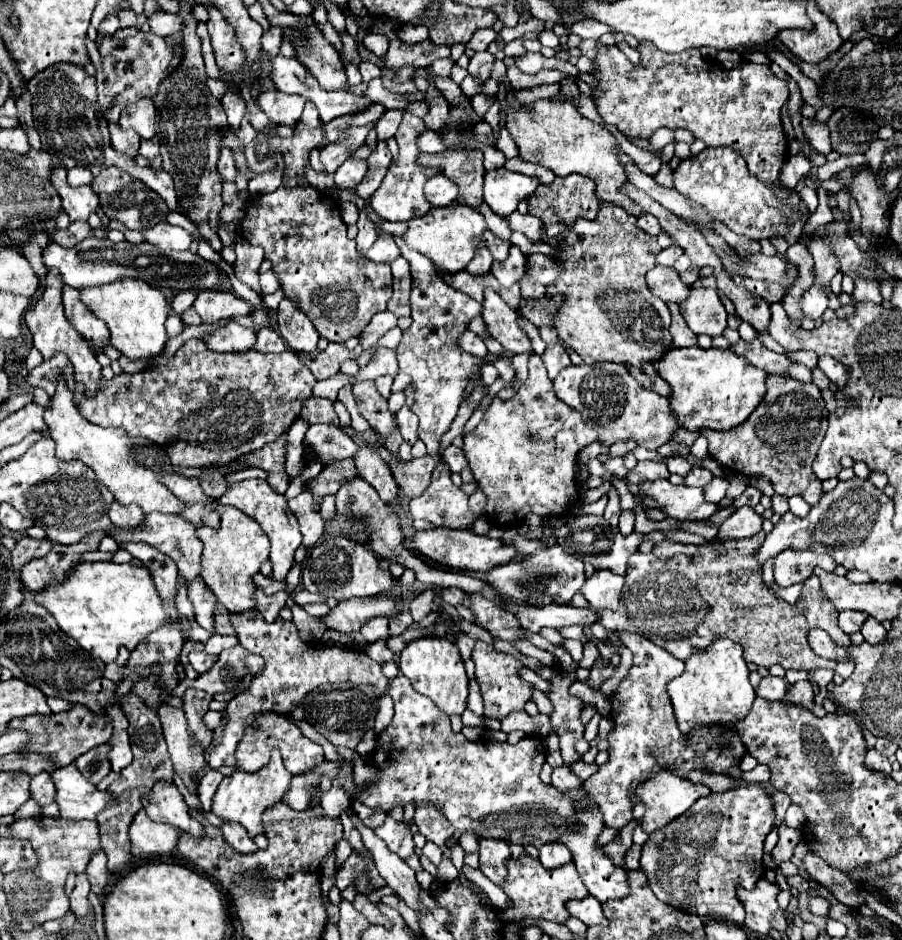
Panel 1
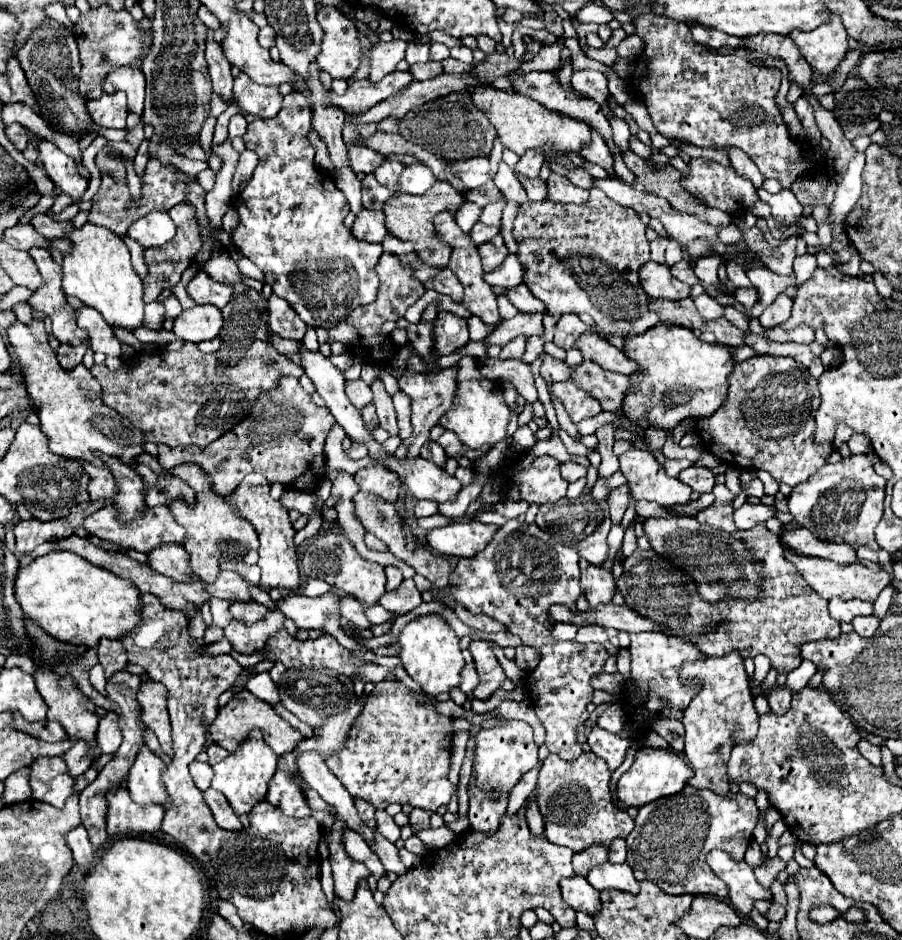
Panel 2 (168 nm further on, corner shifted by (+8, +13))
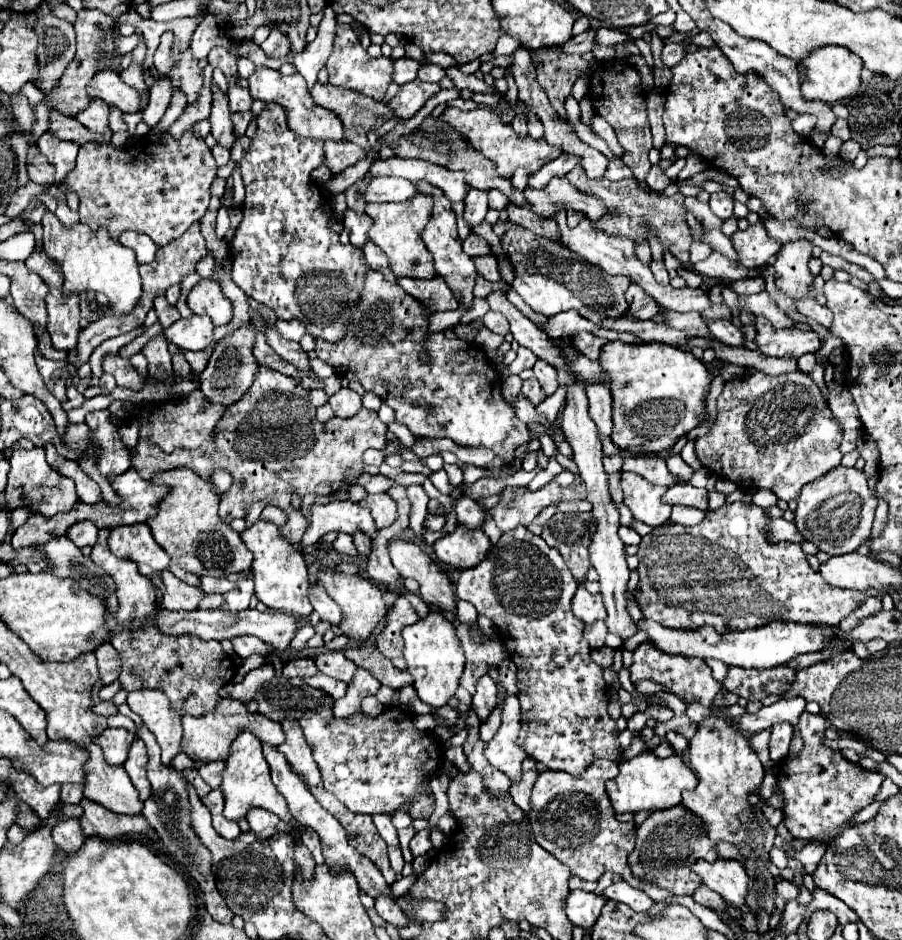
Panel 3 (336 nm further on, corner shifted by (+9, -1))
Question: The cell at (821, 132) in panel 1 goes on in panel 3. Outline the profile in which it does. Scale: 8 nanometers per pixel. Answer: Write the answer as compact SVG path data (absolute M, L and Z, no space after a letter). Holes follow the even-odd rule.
M804 114L804 116L798 116L794 122L792 122L792 128L802 136L802 138L810 138L812 130L814 130L814 116L810 114Z

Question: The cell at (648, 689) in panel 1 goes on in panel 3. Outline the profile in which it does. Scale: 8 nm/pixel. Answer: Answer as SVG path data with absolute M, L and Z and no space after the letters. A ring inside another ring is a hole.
M644 642L644 644L640 644L634 650L634 660L632 660L632 666L630 666L630 676L632 676L634 684L638 680L658 682L668 692L676 694L678 698L694 696L696 702L702 704L702 706L712 706L716 694L722 688L722 684L712 678L712 670L708 668L708 664L704 660L700 660L700 658L674 658L674 656L662 654L660 650L656 650L654 646L650 646L650 642Z

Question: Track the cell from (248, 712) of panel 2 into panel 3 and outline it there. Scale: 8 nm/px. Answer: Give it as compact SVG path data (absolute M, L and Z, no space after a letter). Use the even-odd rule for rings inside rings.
M224 698L218 702L218 708L210 714L204 714L200 718L194 716L182 716L182 726L184 726L184 736L182 736L182 752L186 752L194 762L200 760L202 764L212 762L212 760L226 760L230 754L230 744L234 742L234 738L244 732L250 730L254 732L254 736L264 742L264 744L272 744L272 746L280 746L284 742L284 730L278 722L272 722L270 718L262 716L262 714L254 714L248 712L246 704L240 700L232 700L232 698Z

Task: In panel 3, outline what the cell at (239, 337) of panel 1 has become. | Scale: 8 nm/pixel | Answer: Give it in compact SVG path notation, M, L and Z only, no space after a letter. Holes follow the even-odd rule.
M190 316L164 330L166 338L180 350L206 350L214 342L214 324L210 316Z

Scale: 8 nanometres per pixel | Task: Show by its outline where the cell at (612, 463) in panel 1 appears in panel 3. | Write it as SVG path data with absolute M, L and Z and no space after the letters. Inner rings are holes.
M622 472L622 490L624 504L630 508L636 520L650 526L660 526L670 518L672 506L660 500L666 486L654 486L634 472Z

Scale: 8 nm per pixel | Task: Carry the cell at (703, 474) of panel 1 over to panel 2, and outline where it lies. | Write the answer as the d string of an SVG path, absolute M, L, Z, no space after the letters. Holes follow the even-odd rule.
M665 458L665 462L663 462L663 470L665 470L669 476L677 476L681 470L689 468L691 464L693 464L691 460L669 460L669 458Z

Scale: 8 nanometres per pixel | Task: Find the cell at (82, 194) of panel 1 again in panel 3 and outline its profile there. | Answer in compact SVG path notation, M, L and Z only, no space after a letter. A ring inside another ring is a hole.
M42 134L36 142L42 156L48 158L48 162L54 166L54 184L60 184L68 172L76 166L76 154L80 146L74 146L74 142L58 142L58 138L50 138L50 134Z

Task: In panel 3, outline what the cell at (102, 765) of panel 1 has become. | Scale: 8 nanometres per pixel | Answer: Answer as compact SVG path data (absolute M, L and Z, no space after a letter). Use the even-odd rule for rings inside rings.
M64 784L60 798L64 804L78 804L82 800L82 784Z

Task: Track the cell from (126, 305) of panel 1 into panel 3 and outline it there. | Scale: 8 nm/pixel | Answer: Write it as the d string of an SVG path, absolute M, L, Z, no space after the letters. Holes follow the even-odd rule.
M46 212L46 216L42 218L42 228L44 252L60 266L60 272L64 276L64 296L102 292L108 298L108 306L112 308L114 316L124 318L128 312L134 310L142 296L142 278L138 274L136 256L130 248L108 238L106 230L98 230L96 234L92 234L90 228L82 224L68 230L52 212Z

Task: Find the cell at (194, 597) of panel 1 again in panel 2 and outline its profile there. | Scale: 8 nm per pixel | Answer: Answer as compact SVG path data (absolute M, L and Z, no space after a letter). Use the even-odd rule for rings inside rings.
M161 544L147 554L147 564L163 574L173 578L175 582L189 582L193 578L193 570L189 568L189 554L181 544Z

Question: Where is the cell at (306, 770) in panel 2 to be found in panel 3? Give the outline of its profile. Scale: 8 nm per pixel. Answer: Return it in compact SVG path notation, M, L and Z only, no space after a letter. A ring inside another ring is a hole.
M286 718L286 722L282 722L282 728L286 734L286 740L282 742L282 746L278 746L278 750L286 756L292 770L300 776L300 780L308 788L322 786L322 776L320 776L318 764L312 758L312 750L302 734L300 724L294 722L292 718Z

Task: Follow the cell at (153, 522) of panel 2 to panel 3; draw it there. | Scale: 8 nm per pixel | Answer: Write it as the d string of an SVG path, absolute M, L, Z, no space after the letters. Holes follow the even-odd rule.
M78 522L70 528L70 540L78 546L78 548L84 548L84 546L94 546L96 544L96 536L98 536L98 528L92 524L92 522Z

